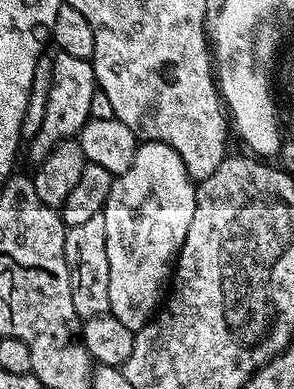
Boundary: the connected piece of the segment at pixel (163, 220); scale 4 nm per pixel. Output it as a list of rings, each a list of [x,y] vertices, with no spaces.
[[[142,141],[135,152],[135,160],[131,160],[131,168],[113,179],[111,196],[107,196],[103,211],[107,228],[109,313],[134,332],[148,326],[162,305],[163,295],[175,270],[177,255],[187,240],[187,228],[191,228],[191,220],[195,216],[196,195],[197,187],[185,170],[183,160],[175,148],[162,142]]]

